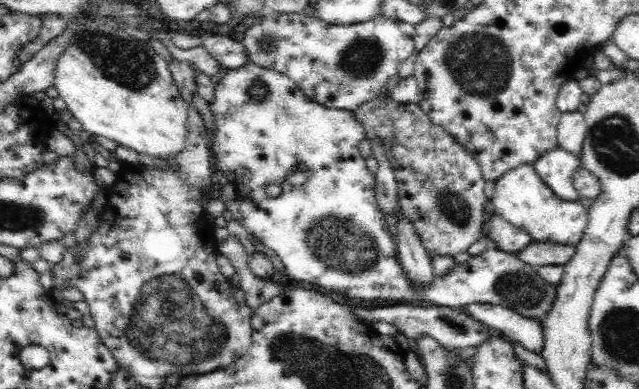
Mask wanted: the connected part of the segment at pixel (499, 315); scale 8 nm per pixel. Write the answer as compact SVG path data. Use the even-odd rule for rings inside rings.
M468 304L462 310L503 338L517 341L524 349L542 356L545 334L541 322L492 304Z

